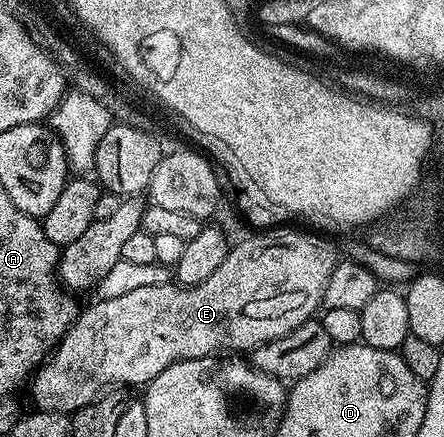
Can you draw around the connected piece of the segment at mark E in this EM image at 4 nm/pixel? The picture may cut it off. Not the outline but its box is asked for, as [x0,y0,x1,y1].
[28,227,340,415]

